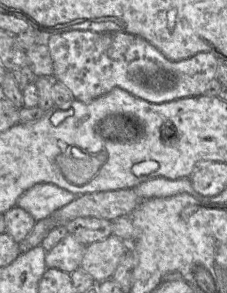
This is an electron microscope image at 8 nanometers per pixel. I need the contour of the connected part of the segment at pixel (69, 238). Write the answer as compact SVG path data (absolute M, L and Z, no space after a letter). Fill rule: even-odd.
M67 234L51 250L46 252L46 267L71 274L80 268L85 248L86 246L72 234Z

